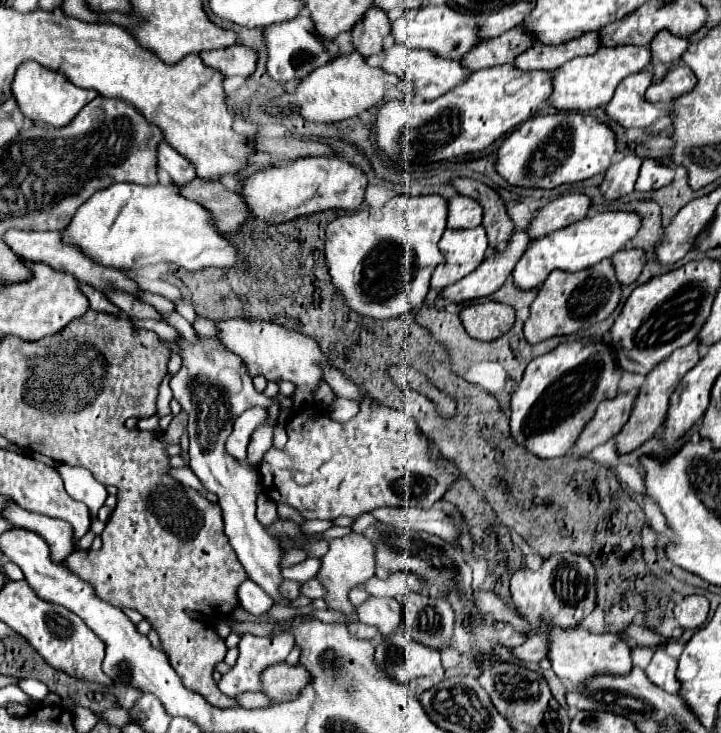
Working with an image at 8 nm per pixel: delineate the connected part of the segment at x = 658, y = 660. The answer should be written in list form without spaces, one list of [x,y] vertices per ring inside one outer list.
[[[658,649],[646,667],[648,679],[668,693],[676,693],[680,685],[676,683],[676,659],[672,659],[664,649]]]

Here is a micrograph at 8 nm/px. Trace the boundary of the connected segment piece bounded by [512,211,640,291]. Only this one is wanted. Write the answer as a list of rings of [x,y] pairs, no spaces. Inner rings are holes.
[[[606,211],[598,213],[592,219],[580,219],[564,229],[558,229],[542,239],[532,241],[528,249],[522,253],[520,261],[512,269],[512,281],[520,291],[530,291],[540,287],[546,277],[560,269],[560,271],[580,271],[586,267],[592,267],[600,263],[606,257],[612,257],[616,251],[620,251],[640,229],[640,217],[636,213],[626,211]]]

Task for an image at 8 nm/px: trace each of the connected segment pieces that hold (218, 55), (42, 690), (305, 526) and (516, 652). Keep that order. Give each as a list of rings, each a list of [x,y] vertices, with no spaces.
[[[240,45],[204,51],[200,53],[200,57],[207,66],[219,69],[224,77],[232,77],[232,75],[248,77],[256,69],[256,53]]]
[[[18,679],[16,683],[28,697],[36,699],[36,701],[42,701],[46,695],[48,695],[48,687],[44,687],[40,681],[36,679]]]
[[[304,521],[304,523],[300,525],[300,531],[302,531],[304,535],[316,535],[316,533],[326,531],[328,527],[332,527],[330,521]]]
[[[532,633],[520,647],[510,649],[510,653],[520,661],[540,663],[546,657],[546,649],[548,649],[548,637],[544,637],[542,633]]]

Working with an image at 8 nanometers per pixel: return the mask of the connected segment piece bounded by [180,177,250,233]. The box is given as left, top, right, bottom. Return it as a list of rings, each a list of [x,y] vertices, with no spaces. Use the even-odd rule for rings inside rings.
[[[196,177],[192,183],[182,185],[180,193],[182,197],[204,205],[204,209],[212,213],[212,221],[222,233],[236,233],[238,227],[242,227],[244,221],[250,217],[242,197],[234,191],[228,191],[216,179]]]

